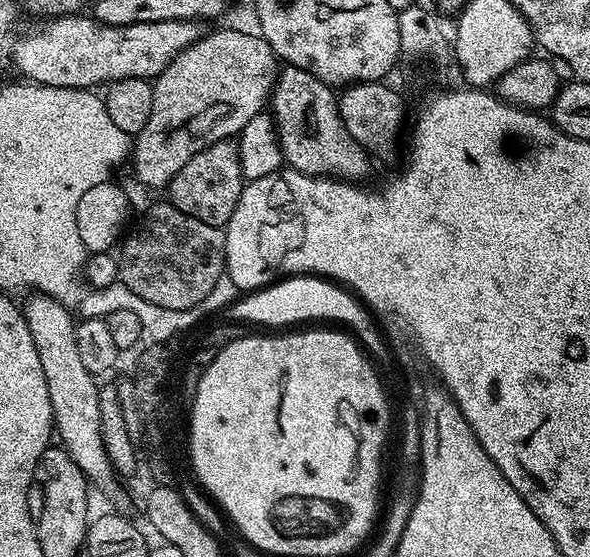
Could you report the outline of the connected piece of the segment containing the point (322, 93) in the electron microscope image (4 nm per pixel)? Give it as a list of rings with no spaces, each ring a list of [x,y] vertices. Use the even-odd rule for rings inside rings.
[[[284,65],[271,90],[269,113],[279,137],[284,163],[290,169],[353,183],[363,180],[370,172],[372,159],[363,146],[349,136],[349,128],[345,128],[339,115],[336,91],[313,76],[313,72]]]

